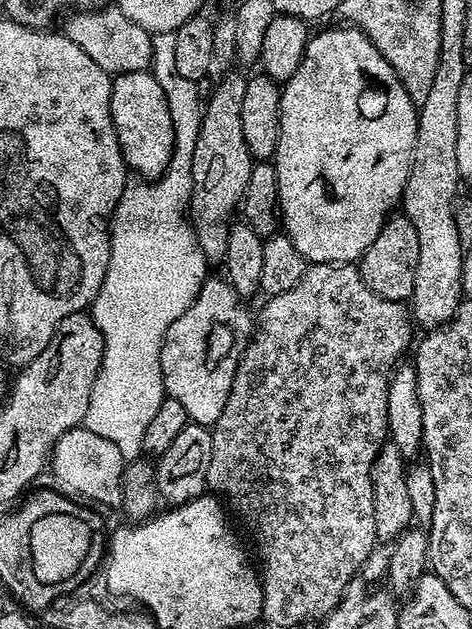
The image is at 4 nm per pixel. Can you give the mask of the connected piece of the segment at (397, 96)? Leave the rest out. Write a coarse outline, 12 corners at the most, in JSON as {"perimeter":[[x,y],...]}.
{"perimeter":[[352,25],[281,87],[284,234],[353,263],[405,191],[417,107]]}

